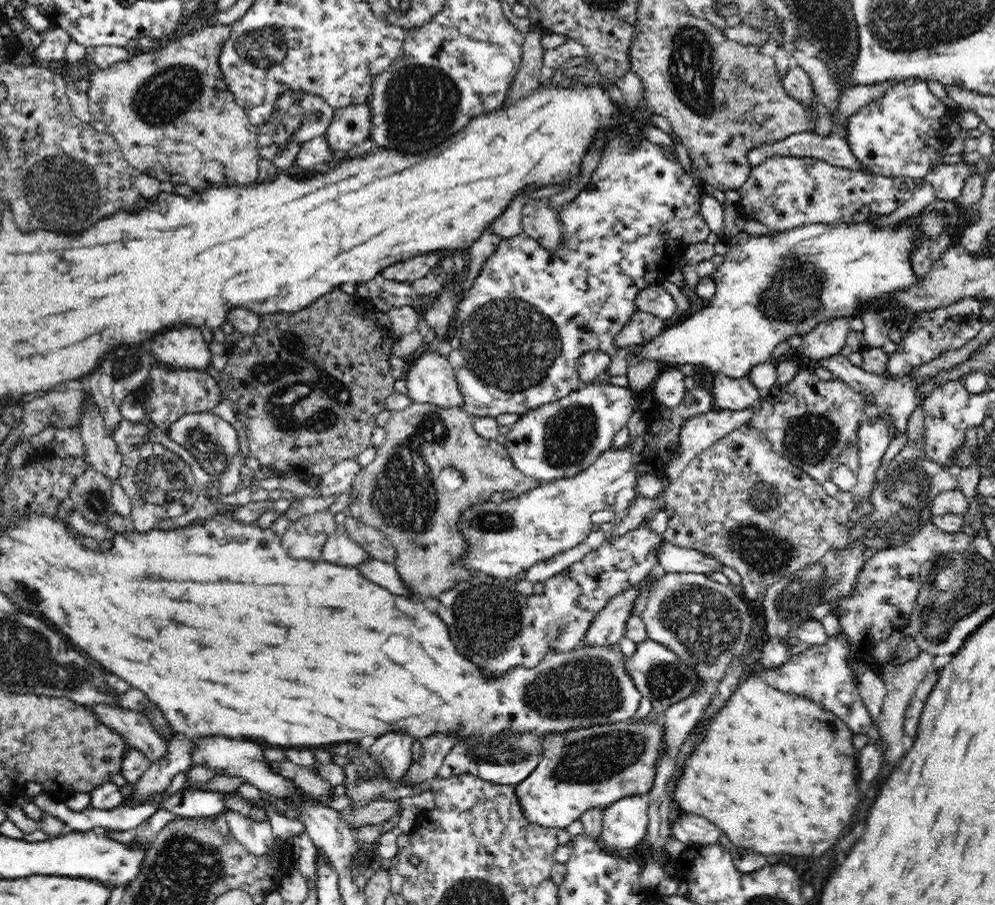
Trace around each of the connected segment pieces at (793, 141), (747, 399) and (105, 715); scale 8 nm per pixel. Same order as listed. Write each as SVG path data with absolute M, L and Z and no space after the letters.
M836 131L828 136L818 135L816 132L801 132L790 135L786 139L777 140L776 143L764 143L758 147L752 147L751 151L748 151L748 163L757 166L769 157L781 154L783 156L811 157L814 160L826 161L830 165L872 173L858 163L854 152Z
M718 373L712 376L712 395L719 410L752 409L756 412L764 402L764 393L747 379L732 379Z
M106 703L86 707L93 710L108 728L119 732L128 744L144 753L150 759L150 764L166 754L166 740L152 728L144 713Z

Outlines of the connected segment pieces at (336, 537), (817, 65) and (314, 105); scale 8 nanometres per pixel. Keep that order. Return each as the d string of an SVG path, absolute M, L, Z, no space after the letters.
M339 527L326 539L321 550L321 560L340 566L355 567L370 562L373 558L360 548L360 545L353 541L342 527Z
M793 49L790 54L791 58L795 58L796 66L803 68L811 76L813 90L818 100L821 100L831 114L837 111L835 108L839 99L840 87L834 86L826 64L810 54L805 54L802 50Z
M305 94L300 103L304 122L297 131L291 134L288 140L297 140L303 143L325 134L335 108L332 108L332 105L329 105L320 95Z

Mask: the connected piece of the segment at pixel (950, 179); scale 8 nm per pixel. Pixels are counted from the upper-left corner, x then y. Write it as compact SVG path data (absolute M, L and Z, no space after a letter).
M942 164L938 165L924 180L934 187L935 195L940 200L956 200L962 192L966 177L976 173L975 164Z

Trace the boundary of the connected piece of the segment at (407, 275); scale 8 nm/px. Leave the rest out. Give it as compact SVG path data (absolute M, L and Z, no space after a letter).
M424 254L416 255L412 259L405 260L402 263L391 264L381 272L381 279L390 279L412 283L418 278L424 278L432 273L432 268L441 264L443 255Z

